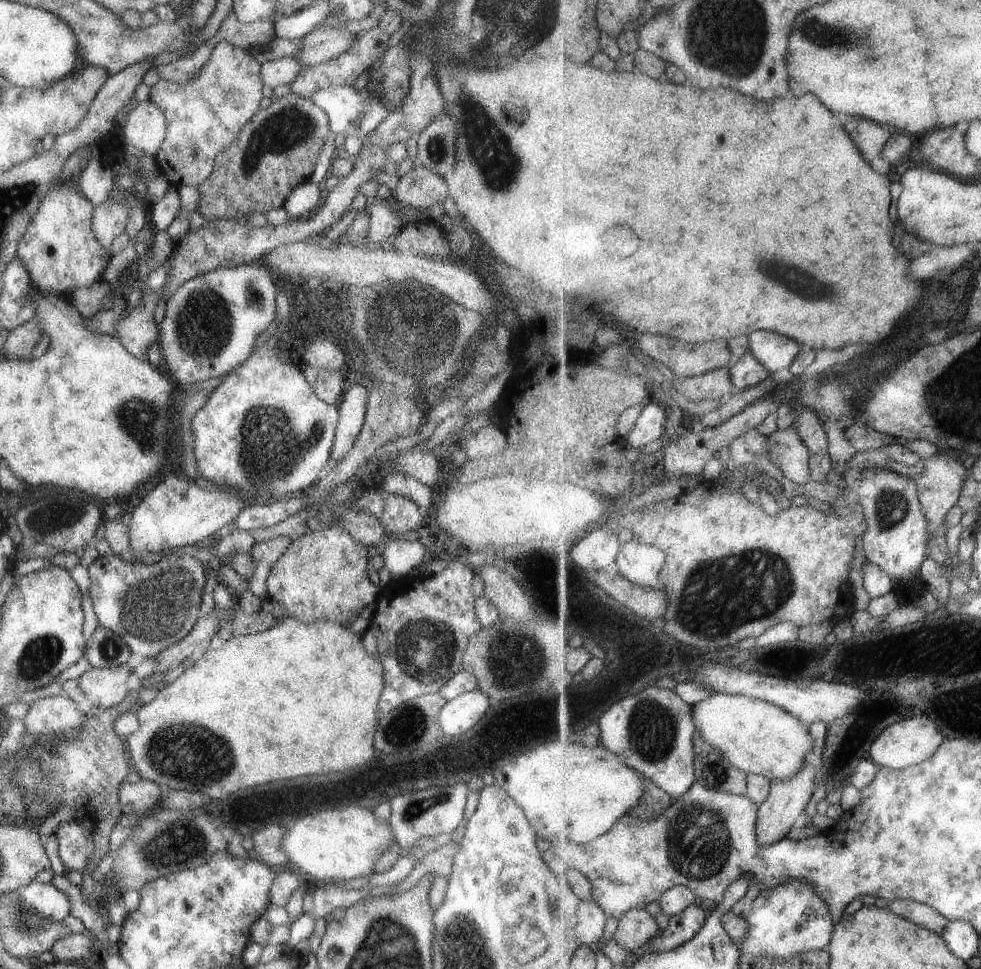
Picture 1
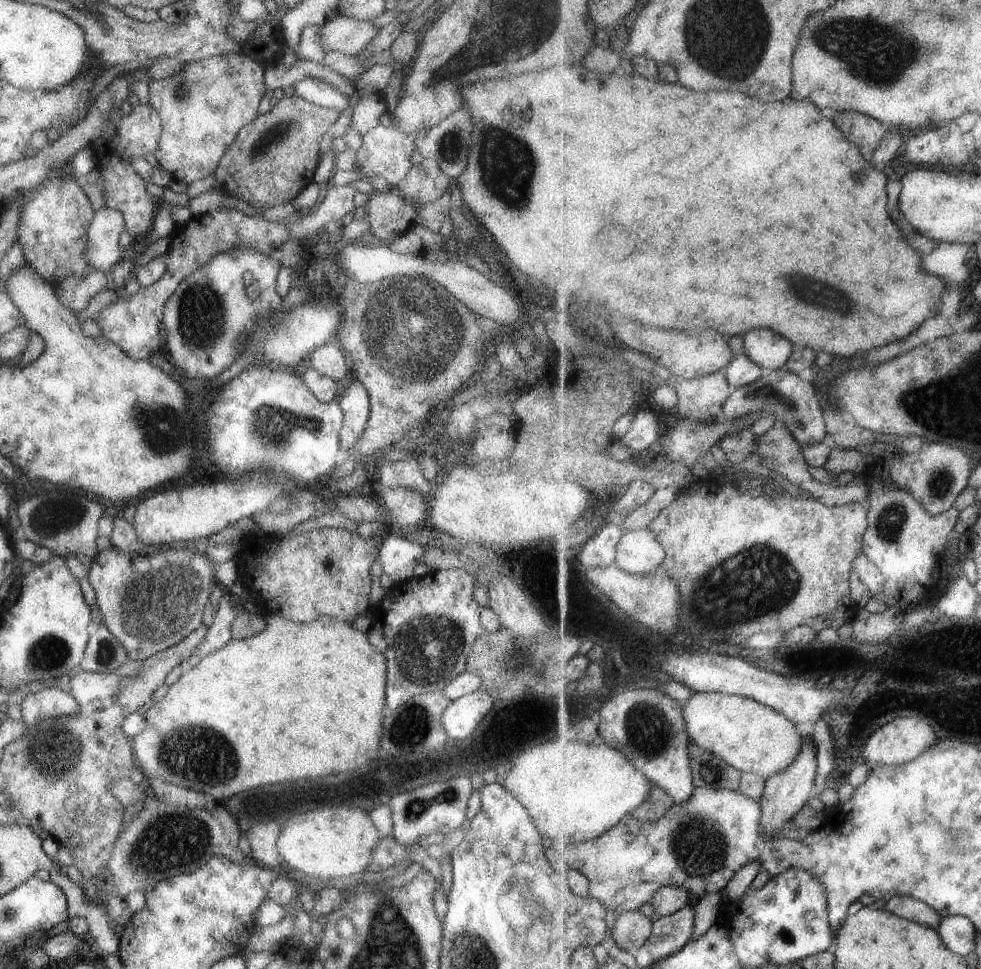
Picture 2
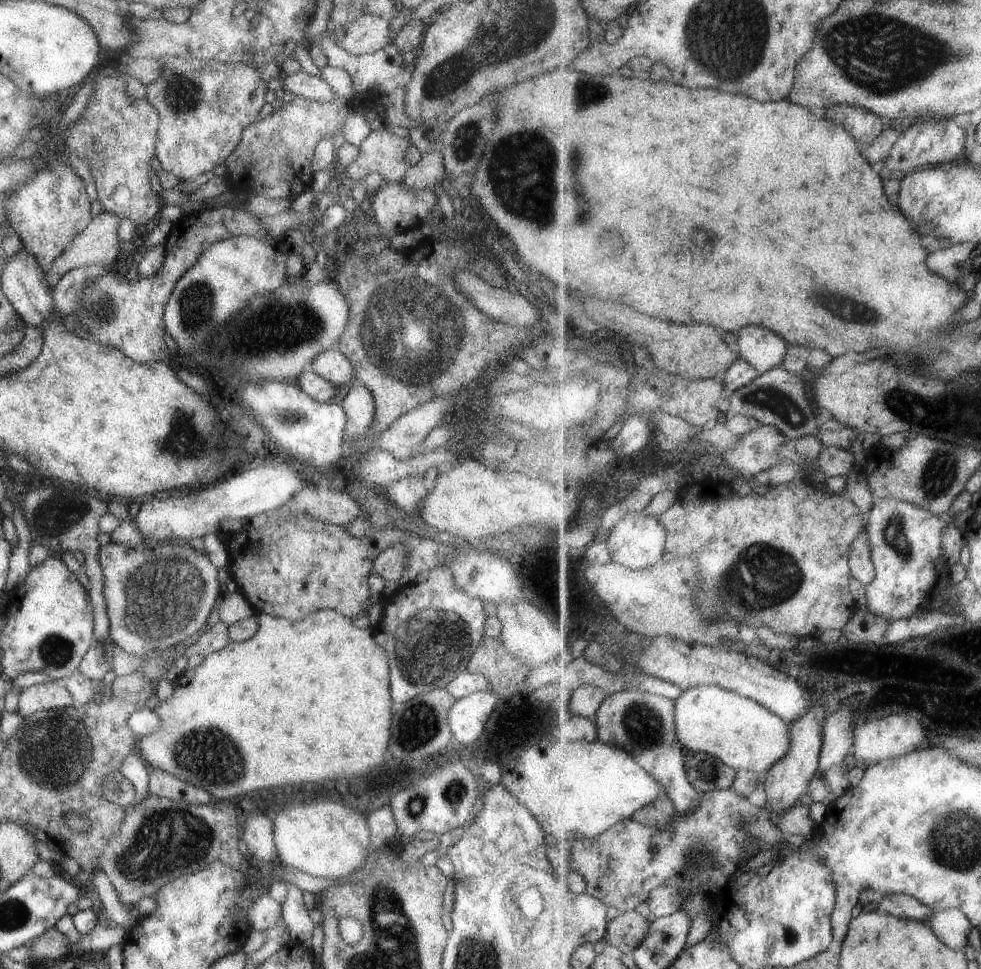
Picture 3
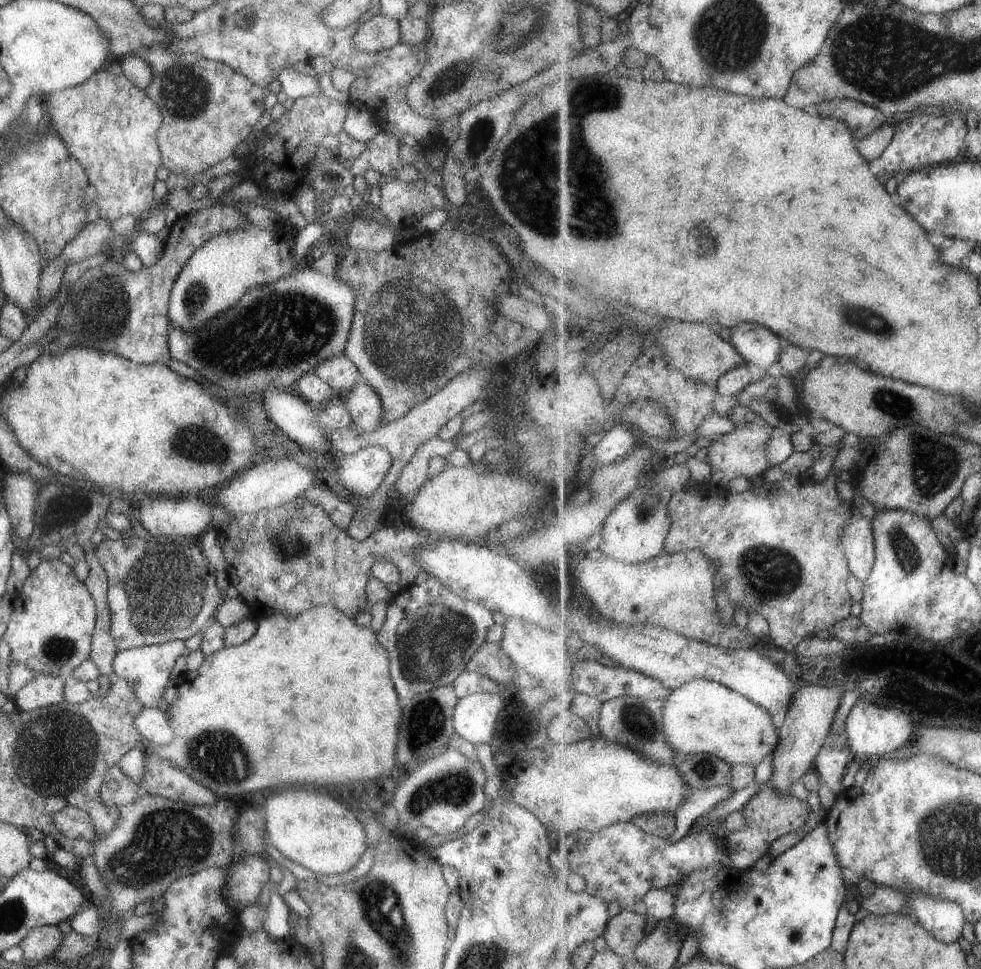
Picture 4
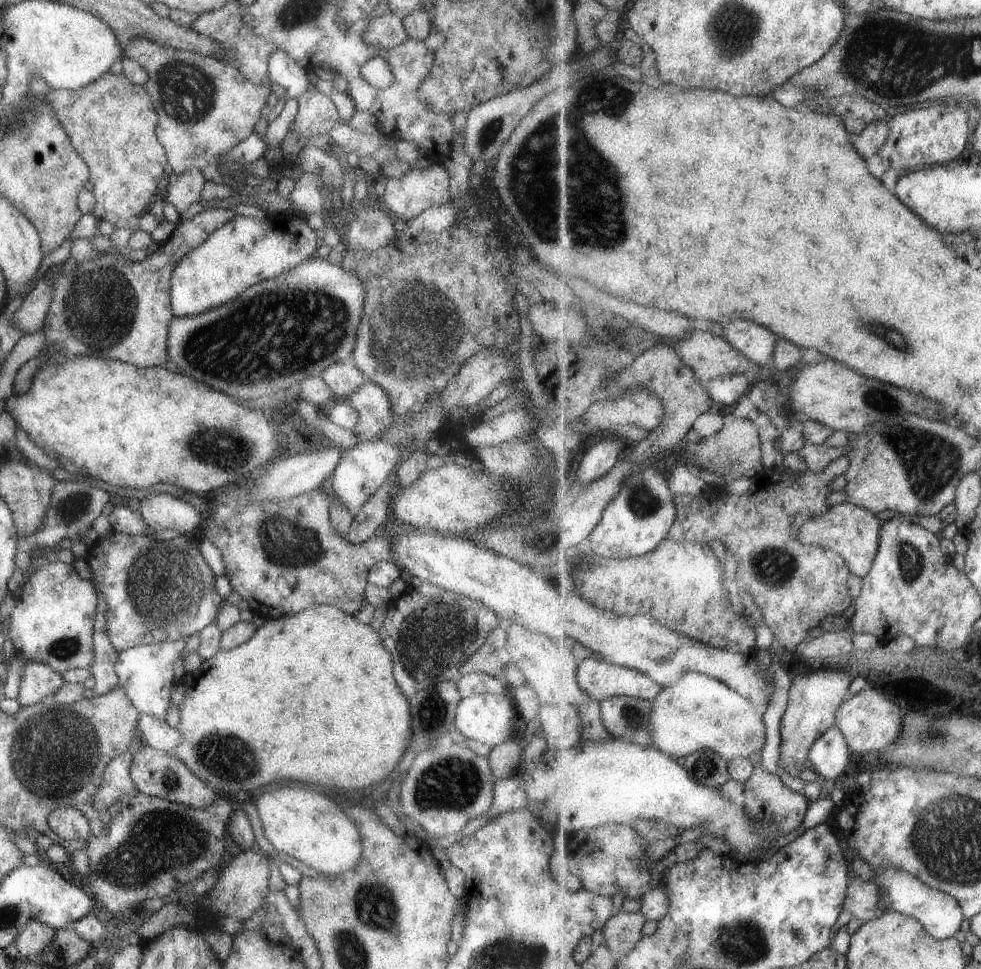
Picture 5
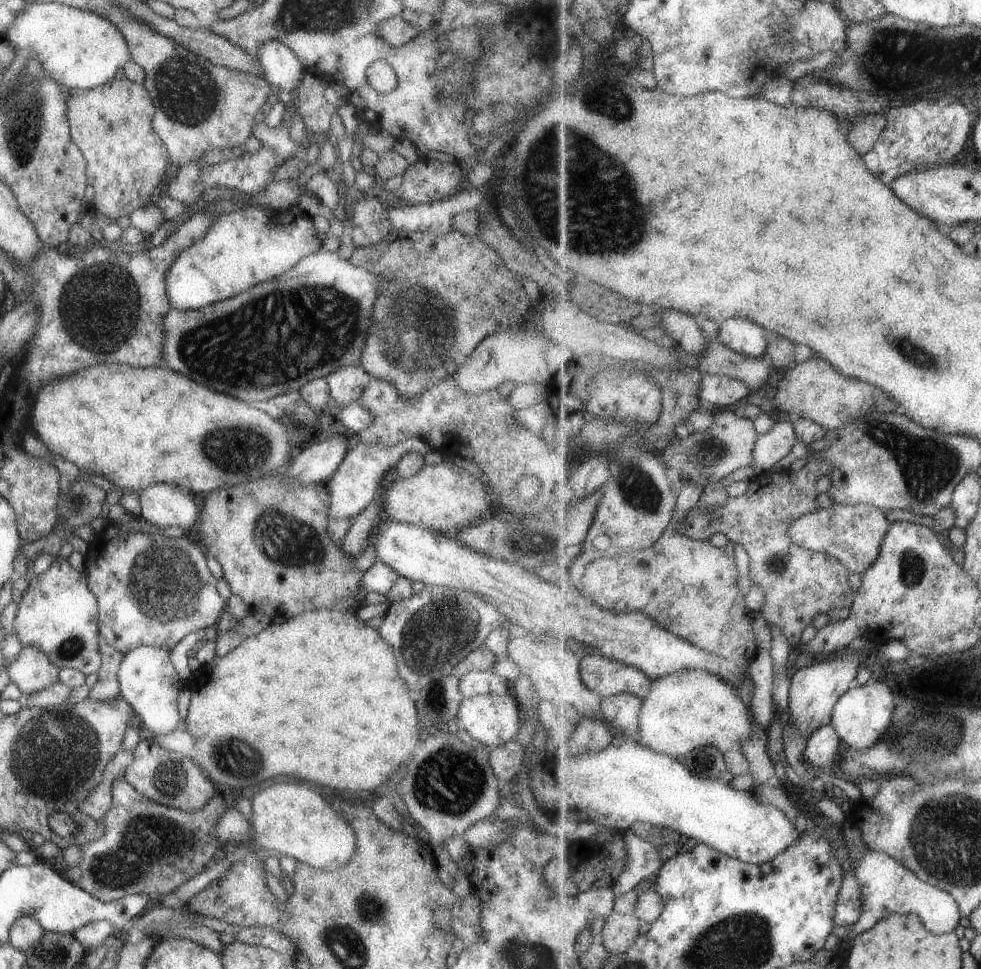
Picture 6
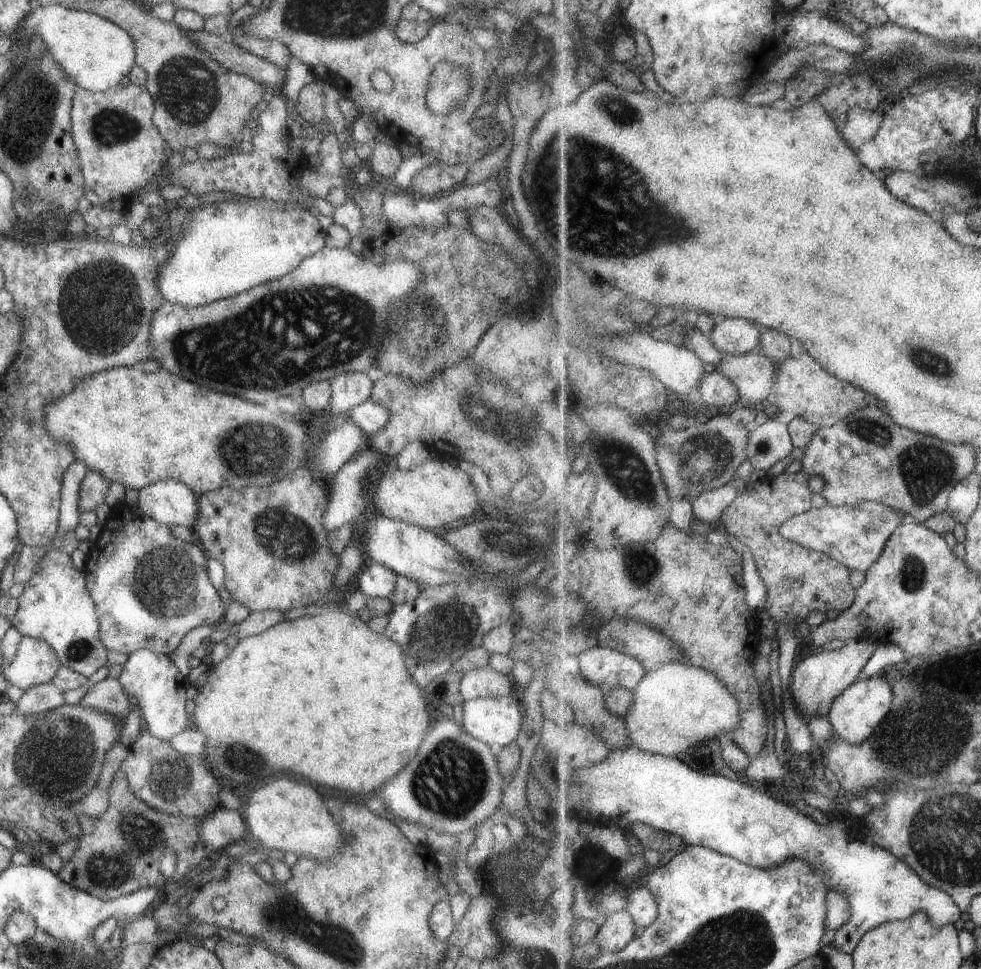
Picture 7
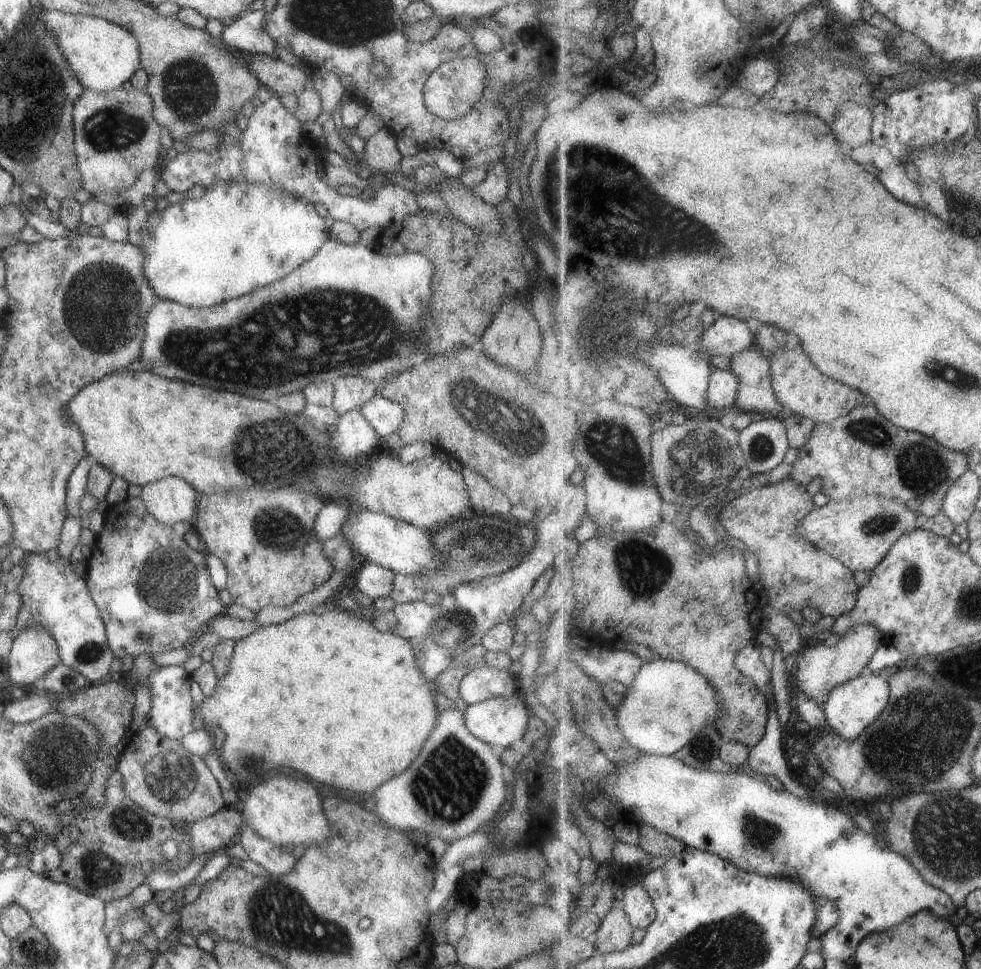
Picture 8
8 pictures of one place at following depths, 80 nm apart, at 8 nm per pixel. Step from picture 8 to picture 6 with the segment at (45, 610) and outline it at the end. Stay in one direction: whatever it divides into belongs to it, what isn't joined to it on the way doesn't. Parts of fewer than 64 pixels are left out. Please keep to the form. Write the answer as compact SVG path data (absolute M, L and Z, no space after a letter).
M57 558L38 575L28 575L28 586L16 604L12 624L20 645L36 647L58 668L67 667L84 675L100 665L96 600L89 592L86 576L75 571L66 559Z

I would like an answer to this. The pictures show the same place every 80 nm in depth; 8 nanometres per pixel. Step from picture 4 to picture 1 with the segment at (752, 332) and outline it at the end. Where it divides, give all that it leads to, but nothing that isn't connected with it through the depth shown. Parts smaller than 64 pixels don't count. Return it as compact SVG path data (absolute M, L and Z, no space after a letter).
M753 332L748 349L771 374L787 373L795 358L799 357L802 344L777 332Z

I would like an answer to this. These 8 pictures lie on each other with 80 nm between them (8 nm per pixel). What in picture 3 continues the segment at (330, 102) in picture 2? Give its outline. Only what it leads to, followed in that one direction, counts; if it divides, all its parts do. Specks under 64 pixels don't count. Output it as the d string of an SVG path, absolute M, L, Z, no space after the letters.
M303 71L294 74L284 74L282 92L285 98L305 97L320 103L330 103L336 96L319 77L308 75Z

